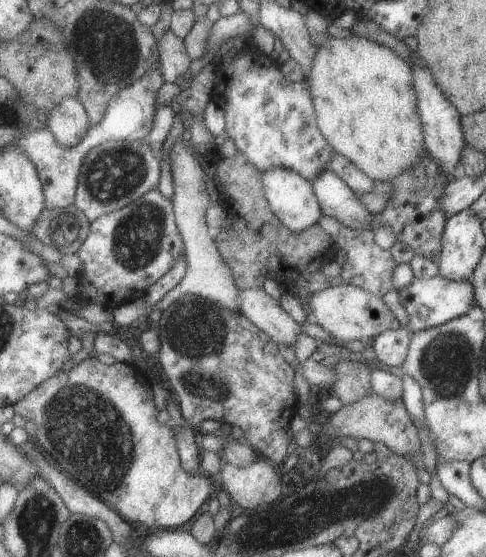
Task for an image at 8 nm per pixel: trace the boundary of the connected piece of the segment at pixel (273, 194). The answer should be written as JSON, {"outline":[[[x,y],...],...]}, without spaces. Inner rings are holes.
{"outline":[[[277,167],[270,168],[267,172],[261,172],[260,179],[268,207],[284,227],[290,231],[303,231],[313,223],[318,223],[317,219],[322,214],[311,182],[302,179],[293,171]]]}

